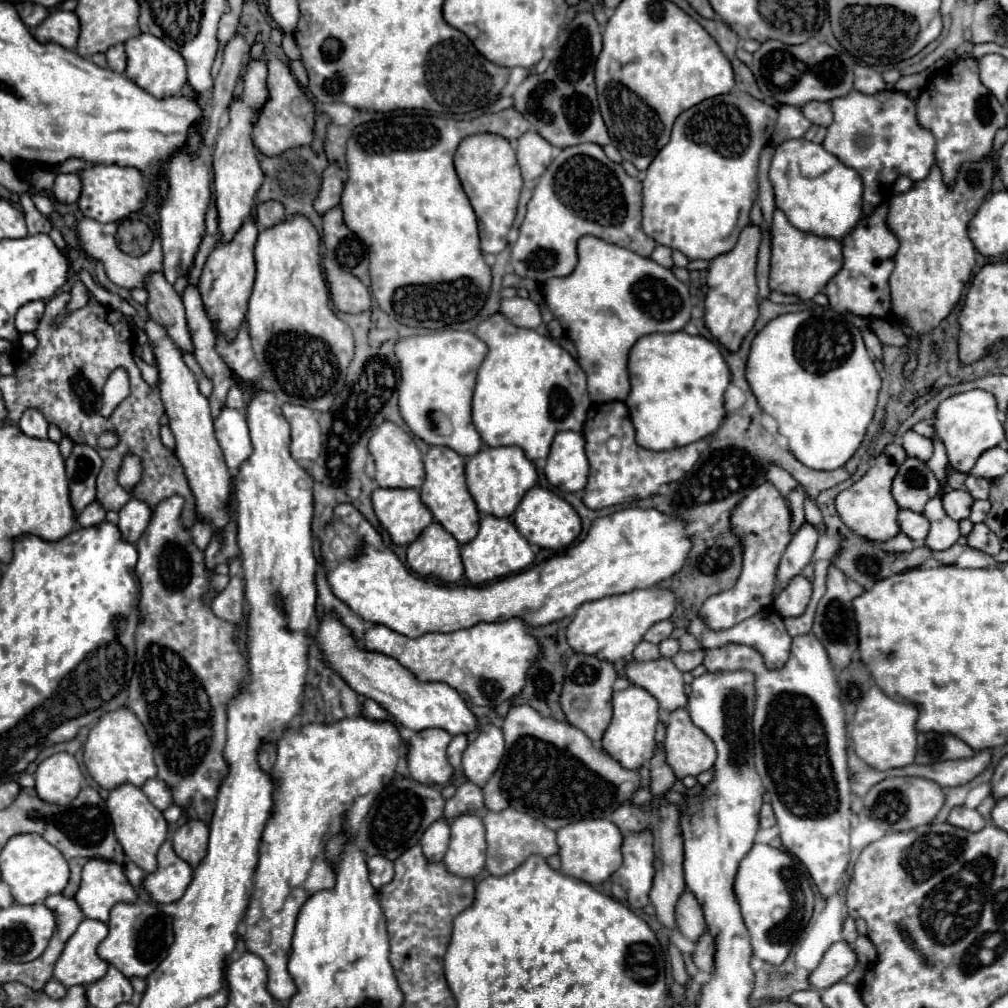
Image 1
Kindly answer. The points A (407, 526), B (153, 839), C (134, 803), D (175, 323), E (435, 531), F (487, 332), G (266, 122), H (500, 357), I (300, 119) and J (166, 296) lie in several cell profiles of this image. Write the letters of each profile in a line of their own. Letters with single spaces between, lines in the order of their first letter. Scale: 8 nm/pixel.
A
B C
D J
E
F H
G I

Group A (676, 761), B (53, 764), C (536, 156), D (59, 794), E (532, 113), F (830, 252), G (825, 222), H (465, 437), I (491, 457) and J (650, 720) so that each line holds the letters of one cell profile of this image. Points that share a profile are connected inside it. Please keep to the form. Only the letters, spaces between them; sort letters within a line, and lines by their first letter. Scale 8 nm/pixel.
A
B D
C
E
F
G
H
I
J

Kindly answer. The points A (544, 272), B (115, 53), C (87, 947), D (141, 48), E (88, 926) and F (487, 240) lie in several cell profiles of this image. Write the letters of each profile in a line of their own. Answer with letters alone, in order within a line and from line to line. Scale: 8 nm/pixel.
A
B
C E
D
F

